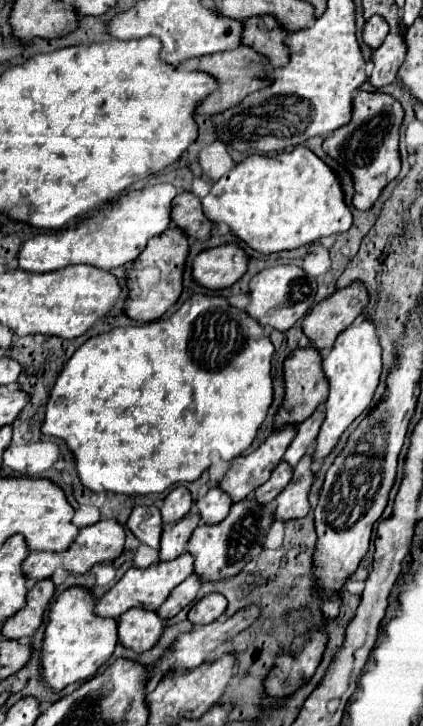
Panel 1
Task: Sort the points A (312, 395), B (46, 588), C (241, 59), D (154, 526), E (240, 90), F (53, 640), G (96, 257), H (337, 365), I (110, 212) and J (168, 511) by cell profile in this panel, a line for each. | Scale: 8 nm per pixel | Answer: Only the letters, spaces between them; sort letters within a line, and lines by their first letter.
A
B
C E
D
F
G I
H
J

